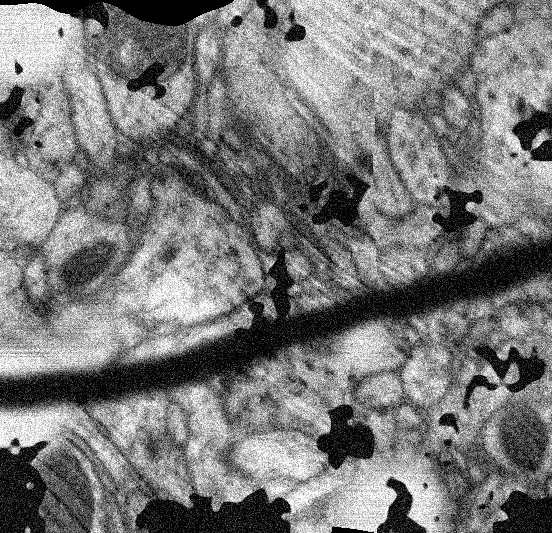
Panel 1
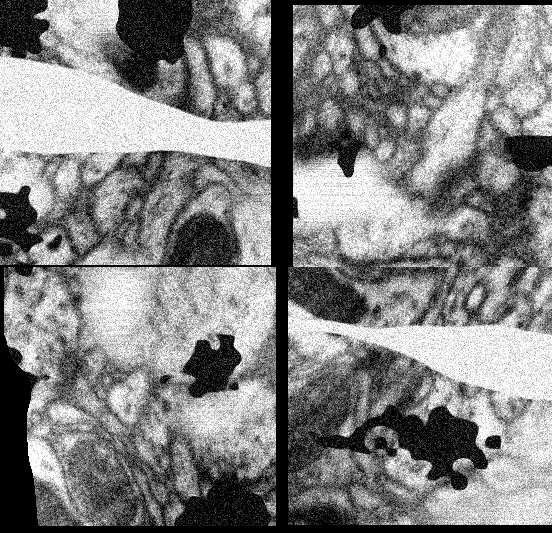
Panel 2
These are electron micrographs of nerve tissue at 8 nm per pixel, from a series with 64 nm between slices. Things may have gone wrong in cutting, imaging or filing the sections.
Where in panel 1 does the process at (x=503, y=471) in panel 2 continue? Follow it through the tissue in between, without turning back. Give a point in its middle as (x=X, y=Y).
(x=385, y=390)

